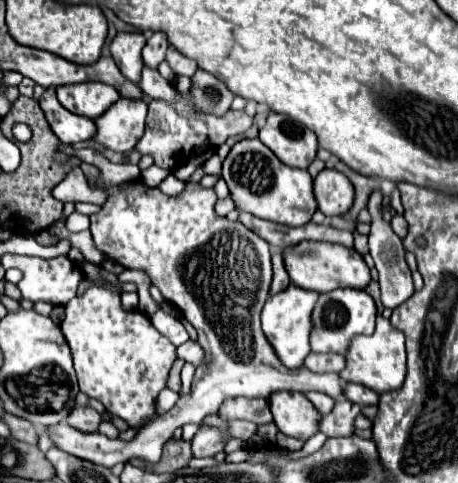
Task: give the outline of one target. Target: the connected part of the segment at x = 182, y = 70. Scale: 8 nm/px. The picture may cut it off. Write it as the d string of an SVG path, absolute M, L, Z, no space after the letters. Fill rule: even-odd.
M170 46L168 52L166 52L166 60L170 62L172 70L174 70L178 76L188 76L188 78L192 78L194 72L198 70L198 66L196 66L194 60L182 56L182 54L180 54L176 48L172 48L172 46Z

